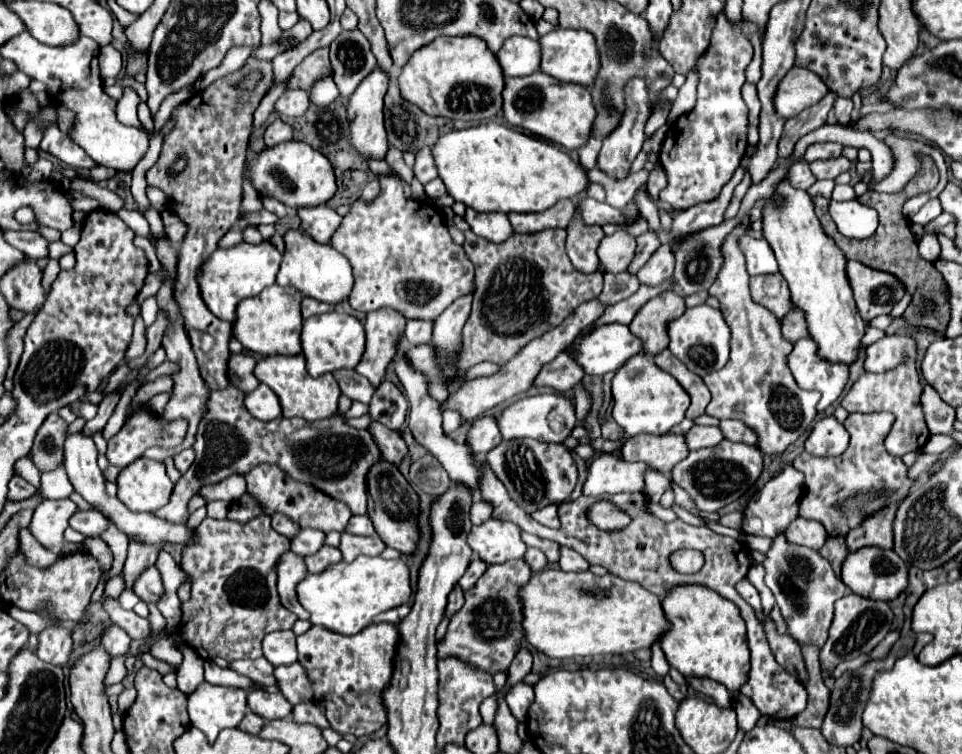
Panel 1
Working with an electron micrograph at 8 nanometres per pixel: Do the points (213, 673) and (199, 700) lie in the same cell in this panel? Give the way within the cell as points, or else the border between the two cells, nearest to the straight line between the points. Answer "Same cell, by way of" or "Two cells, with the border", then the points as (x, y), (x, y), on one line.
Two cells, with the border (204, 681), (214, 684), (215, 686), (228, 686), (233, 688), (237, 687), (248, 691)

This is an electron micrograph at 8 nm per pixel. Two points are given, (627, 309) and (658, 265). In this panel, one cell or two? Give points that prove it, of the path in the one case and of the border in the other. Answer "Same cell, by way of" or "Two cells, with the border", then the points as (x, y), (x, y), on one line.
Two cells, with the border (640, 285), (648, 285), (648, 287), (658, 287), (658, 285), (662, 284), (667, 278), (673, 277)

